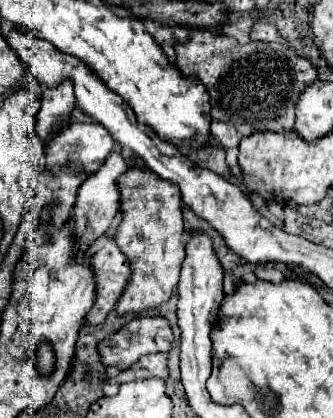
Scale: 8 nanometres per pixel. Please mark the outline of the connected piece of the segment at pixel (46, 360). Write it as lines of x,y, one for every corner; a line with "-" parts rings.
42,344
40,350
38,350
38,368
40,368
42,374
48,374
54,368
54,354
48,348
48,344
46,346

